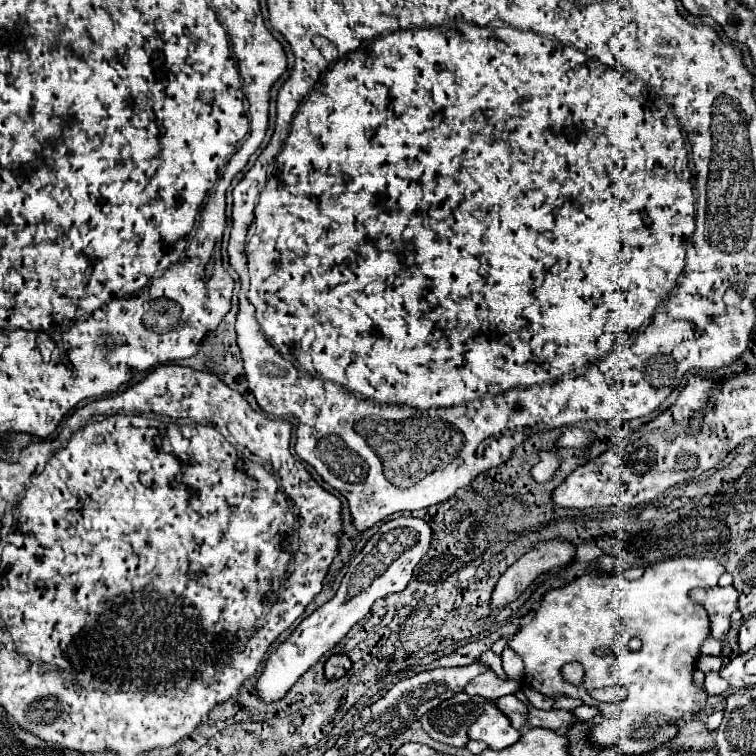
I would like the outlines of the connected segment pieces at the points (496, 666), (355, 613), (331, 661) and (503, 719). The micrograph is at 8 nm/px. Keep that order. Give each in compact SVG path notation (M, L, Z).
M487 650L485 656L481 656L481 660L483 660L485 664L489 664L491 670L493 670L497 676L505 678L505 672L503 672L503 666L501 666L501 656L497 656L493 650Z
M399 516L381 524L381 528L369 538L363 550L349 564L349 570L337 594L327 604L317 608L311 616L307 616L295 628L295 632L277 648L277 652L269 656L265 672L257 680L259 698L265 702L273 702L285 696L285 692L297 682L303 672L307 672L309 666L313 666L327 650L339 644L347 636L347 632L371 612L371 606L377 600L403 590L409 584L419 560L429 552L431 540L433 528L431 522L427 522L425 518Z
M333 654L325 662L325 676L327 680L343 678L351 670L351 660L345 654Z
M485 704L485 712L477 722L469 726L469 738L483 740L493 750L503 750L511 744L515 744L521 738L521 732L515 730L505 714L497 710L493 704Z

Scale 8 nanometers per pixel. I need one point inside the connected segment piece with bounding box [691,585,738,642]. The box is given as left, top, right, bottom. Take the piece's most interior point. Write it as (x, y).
(718, 601)

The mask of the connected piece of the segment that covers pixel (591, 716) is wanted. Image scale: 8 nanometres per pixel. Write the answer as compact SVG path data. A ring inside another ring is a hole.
M582 705L573 710L574 715L580 722L589 722L599 717L597 708L587 705Z

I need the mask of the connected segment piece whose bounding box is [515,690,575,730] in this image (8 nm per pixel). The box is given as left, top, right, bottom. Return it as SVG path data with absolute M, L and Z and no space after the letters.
M518 690L515 695L527 706L529 706L529 718L527 718L527 728L549 728L549 730L561 730L563 726L571 726L575 722L575 716L567 710L539 710L533 704L529 704L527 696L522 690Z

